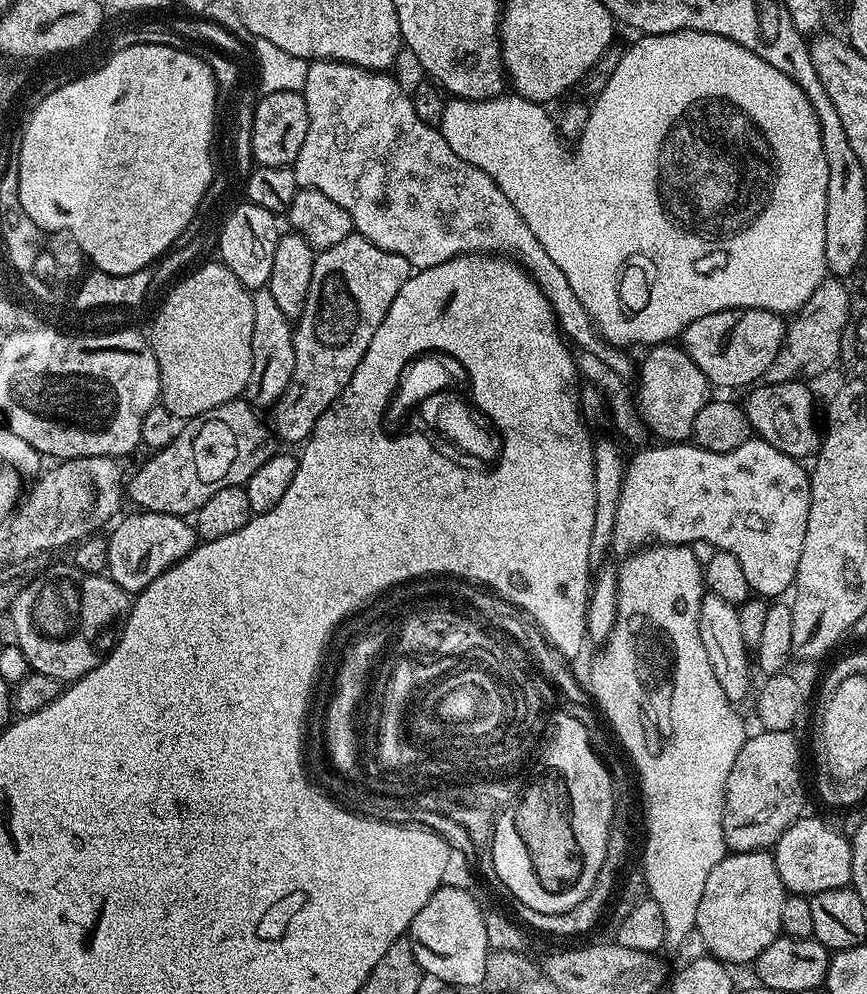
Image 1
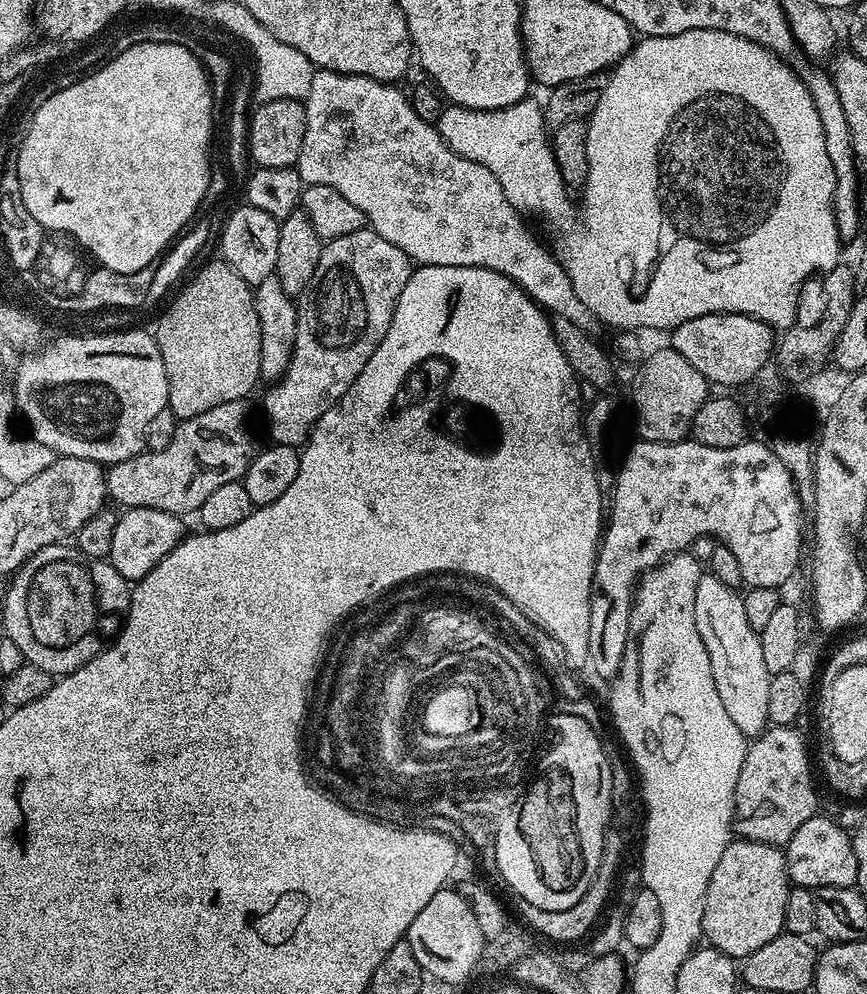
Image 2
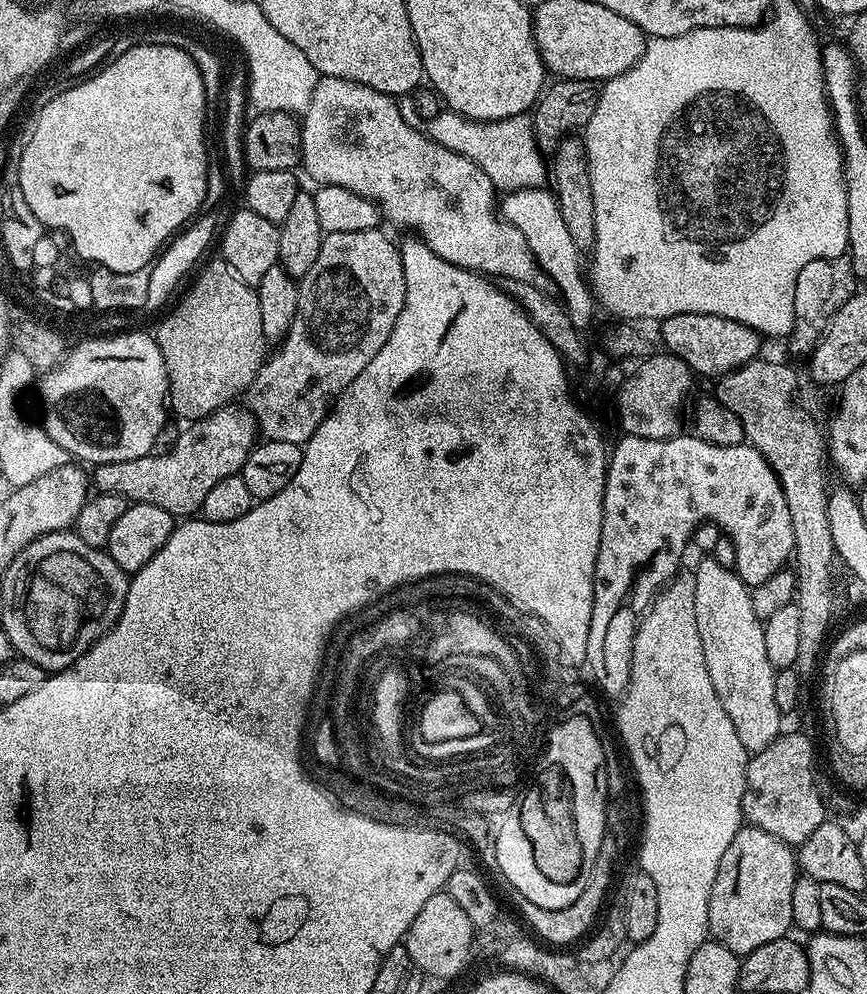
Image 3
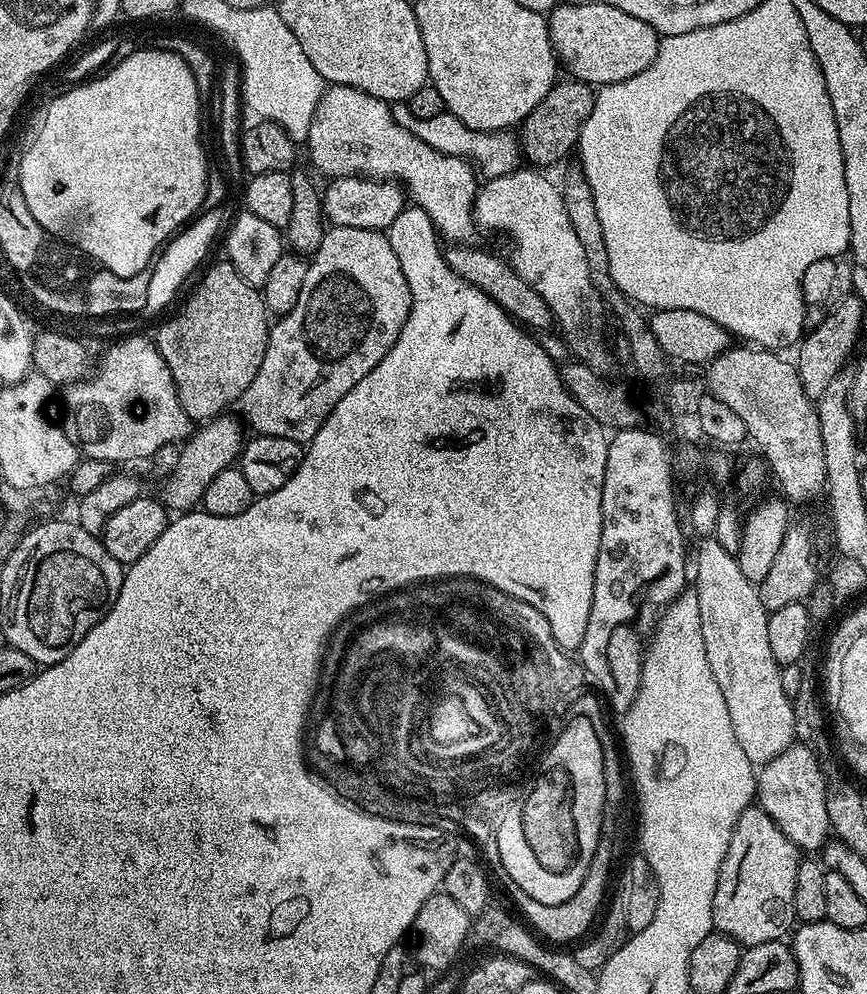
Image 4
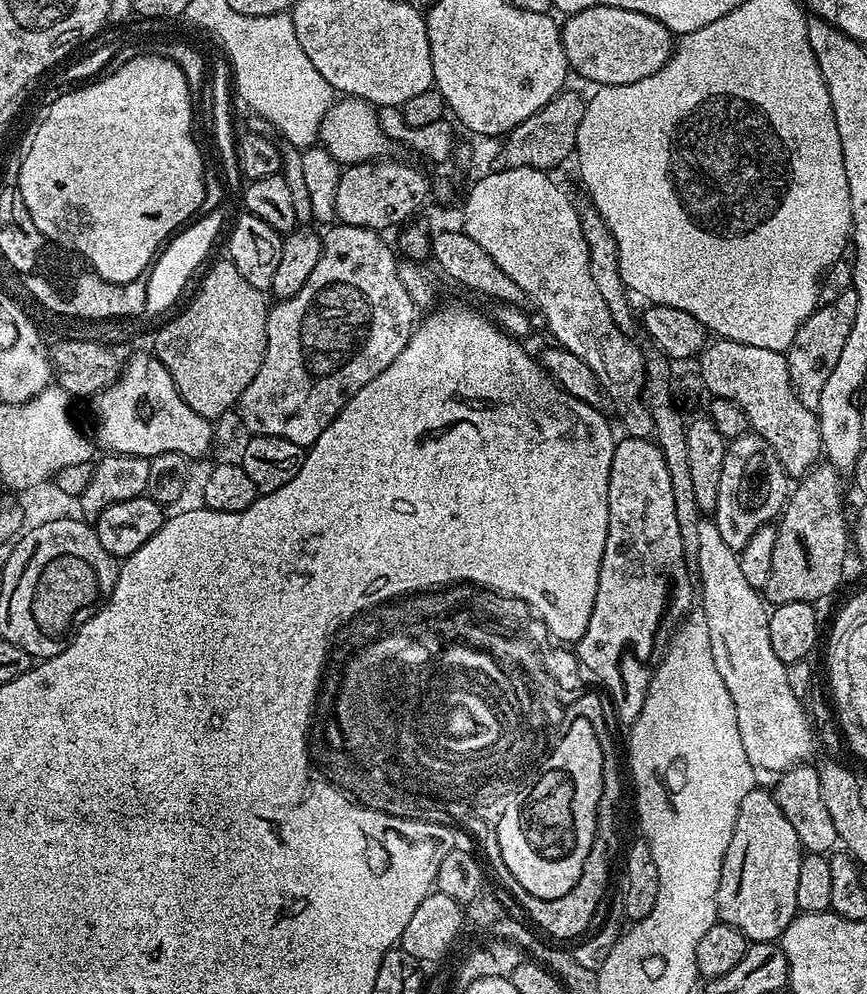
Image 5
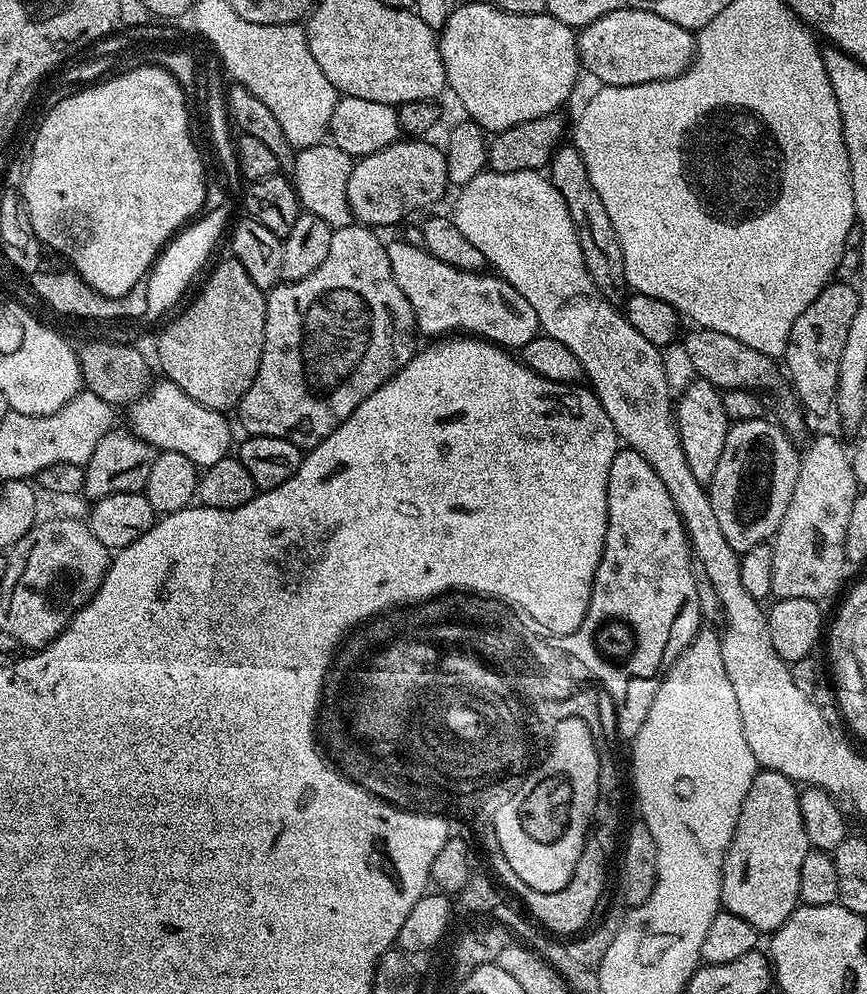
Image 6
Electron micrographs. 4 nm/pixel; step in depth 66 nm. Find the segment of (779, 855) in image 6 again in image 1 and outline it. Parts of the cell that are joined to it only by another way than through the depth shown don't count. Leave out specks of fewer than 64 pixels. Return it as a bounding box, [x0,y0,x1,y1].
[695,851,786,966]

